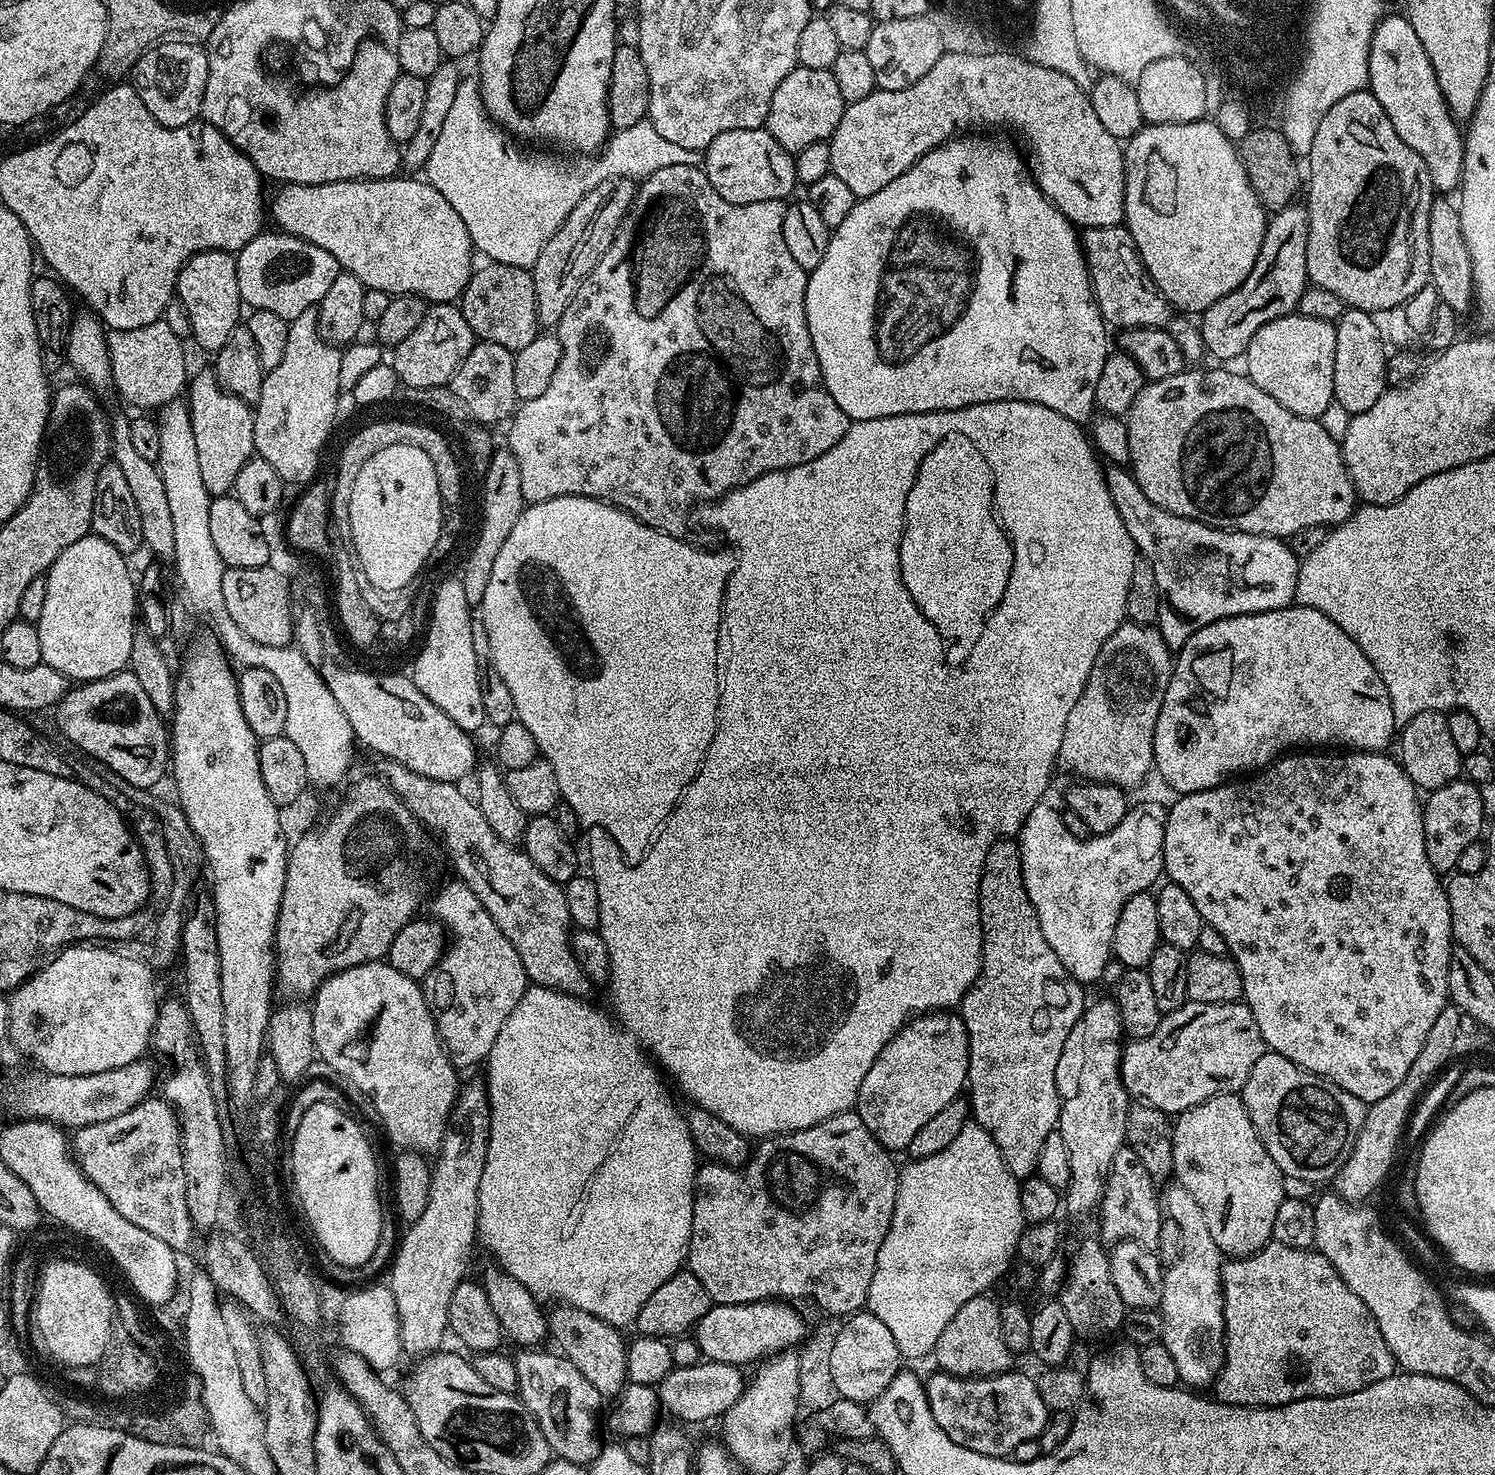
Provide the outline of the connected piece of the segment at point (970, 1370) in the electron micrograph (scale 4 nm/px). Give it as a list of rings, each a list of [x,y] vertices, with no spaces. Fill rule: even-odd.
[[[991,1295],[975,1296],[950,1318],[950,1326],[942,1330],[942,1338],[938,1338],[934,1360],[937,1360],[939,1371],[949,1372],[951,1376],[965,1378],[979,1378],[981,1376],[998,1376],[1013,1367],[1014,1353],[1008,1349],[1006,1342],[1002,1342],[1002,1326],[1000,1325],[1000,1304],[991,1300]]]

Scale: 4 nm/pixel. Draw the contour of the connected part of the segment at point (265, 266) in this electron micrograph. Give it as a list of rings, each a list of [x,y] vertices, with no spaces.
[[[261,231],[245,248],[235,253],[240,298],[249,309],[270,310],[270,314],[278,314],[278,318],[291,322],[298,318],[298,314],[302,314],[302,310],[316,308],[320,300],[326,298],[326,290],[334,286],[334,278],[338,278],[342,269],[330,250],[322,250],[322,246],[314,246],[314,242],[306,242],[297,236],[288,235],[287,232],[268,231]]]

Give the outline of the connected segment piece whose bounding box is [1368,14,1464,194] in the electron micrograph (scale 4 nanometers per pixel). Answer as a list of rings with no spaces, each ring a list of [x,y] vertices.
[[[1385,15],[1374,30],[1368,55],[1368,88],[1386,110],[1386,118],[1398,130],[1398,138],[1422,158],[1427,183],[1440,191],[1437,193],[1455,193],[1464,169],[1462,128],[1450,114],[1446,98],[1442,98],[1434,66],[1407,15]]]

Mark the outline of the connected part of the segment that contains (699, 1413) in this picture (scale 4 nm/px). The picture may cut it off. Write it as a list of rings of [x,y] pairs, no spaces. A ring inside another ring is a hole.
[[[701,1362],[685,1368],[673,1367],[670,1374],[666,1374],[664,1381],[658,1385],[658,1404],[677,1421],[688,1424],[700,1424],[703,1420],[723,1417],[734,1402],[738,1402],[740,1393],[744,1390],[746,1376],[735,1364],[713,1364]],[[680,1419],[680,1420],[679,1420]],[[688,1423],[688,1424],[687,1424]]]

